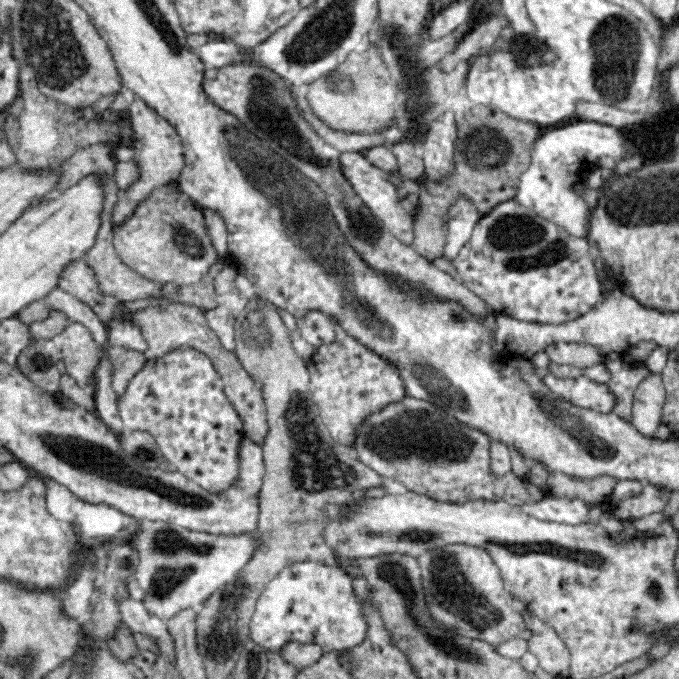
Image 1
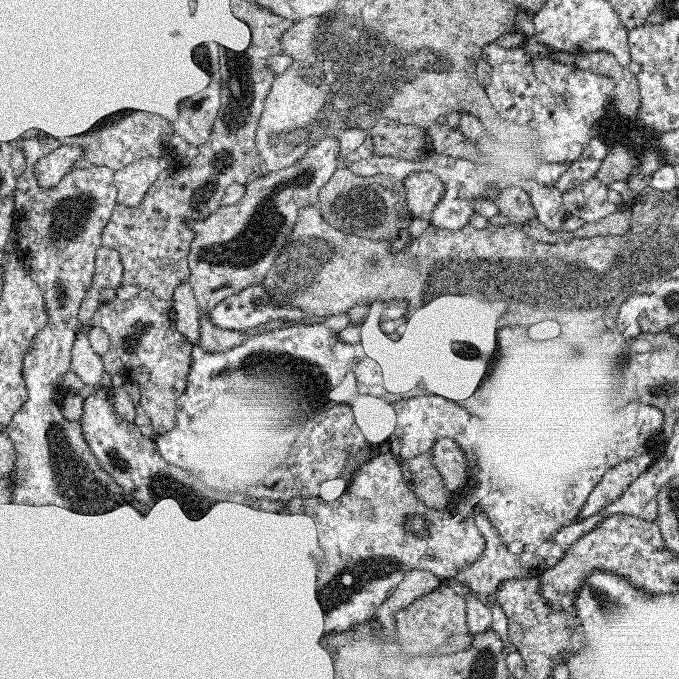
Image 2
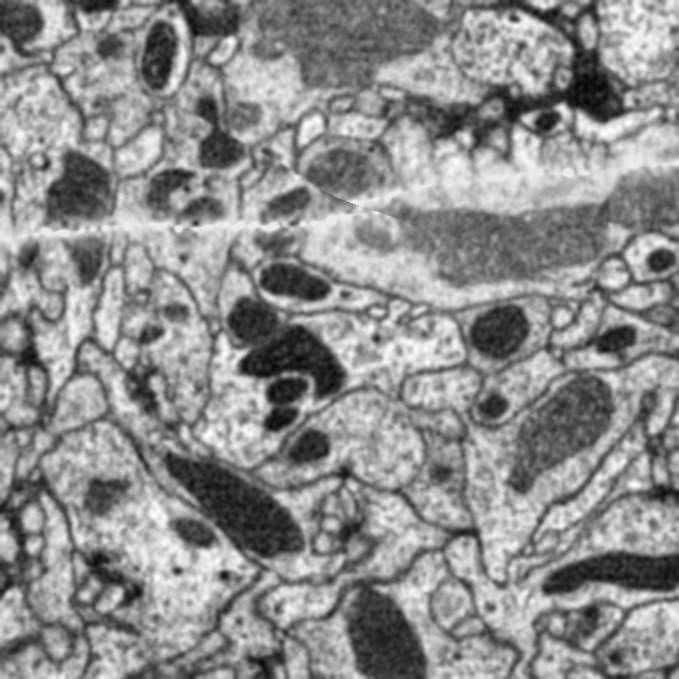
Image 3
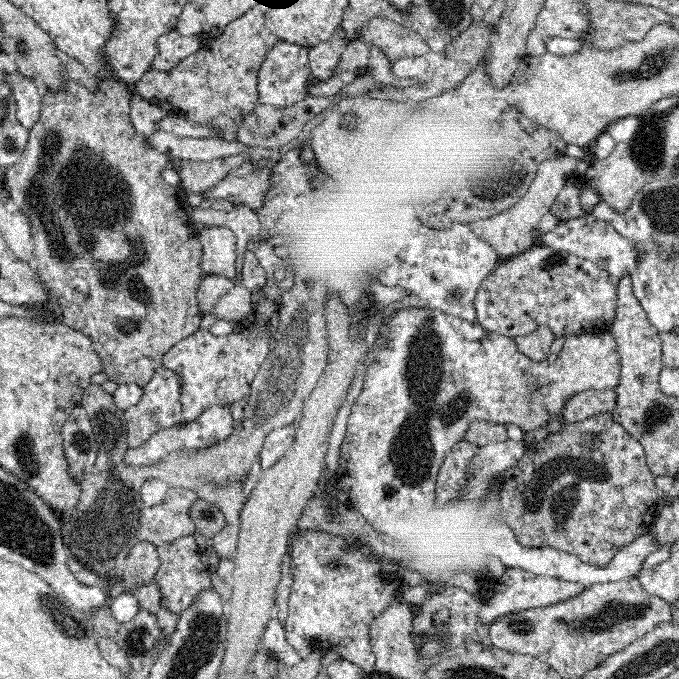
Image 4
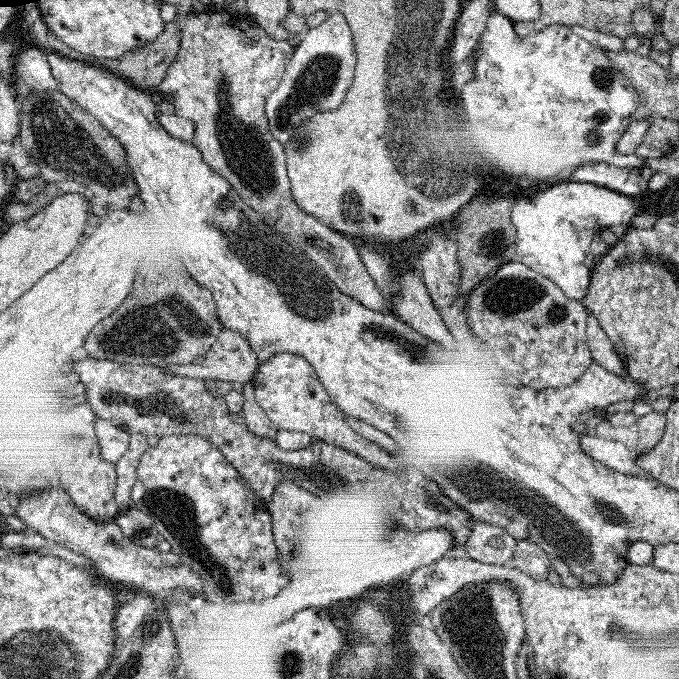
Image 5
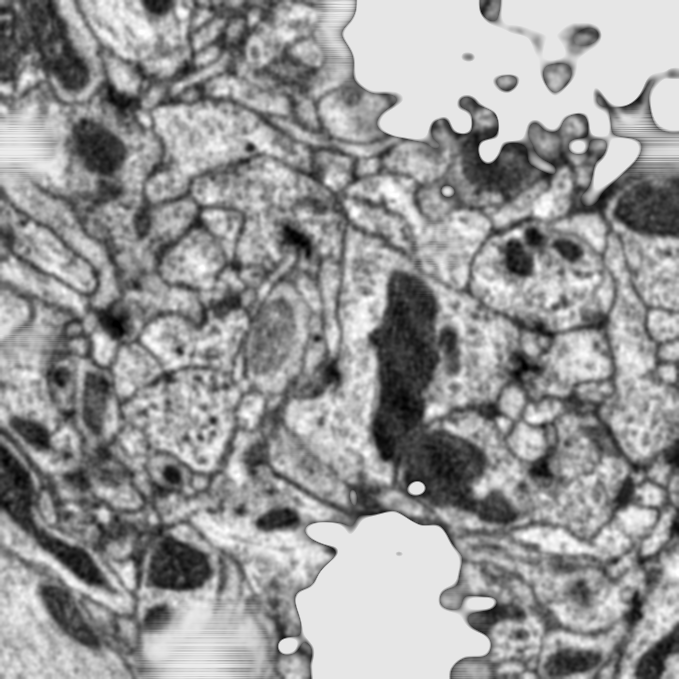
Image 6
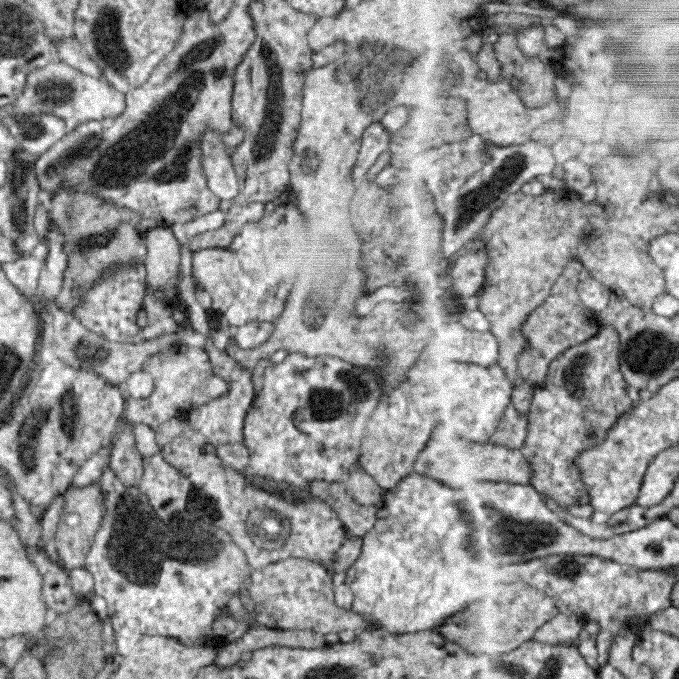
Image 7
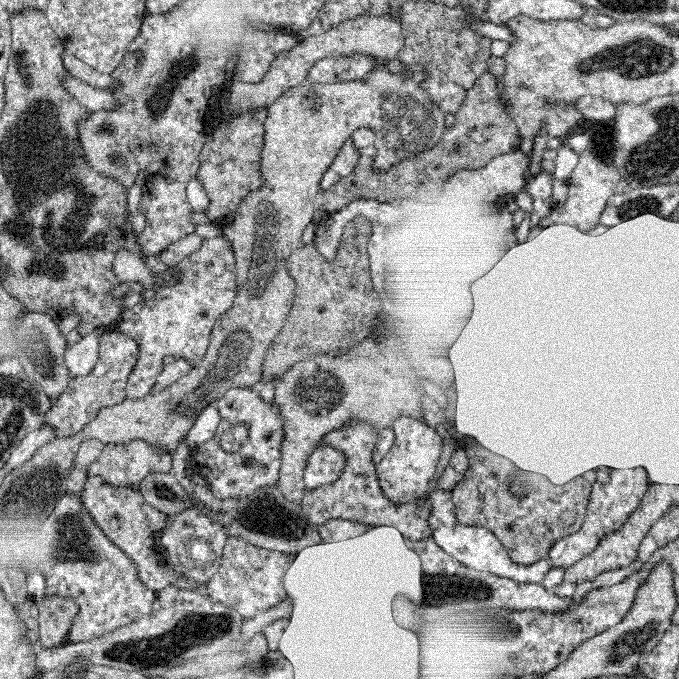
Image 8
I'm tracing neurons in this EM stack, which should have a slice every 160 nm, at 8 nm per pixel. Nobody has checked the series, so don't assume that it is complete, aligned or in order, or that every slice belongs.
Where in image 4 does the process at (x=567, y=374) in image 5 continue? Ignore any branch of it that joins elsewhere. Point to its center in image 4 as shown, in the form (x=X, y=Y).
(x=542, y=286)

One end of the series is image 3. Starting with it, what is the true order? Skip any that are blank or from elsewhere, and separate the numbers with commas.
3, 2, 7, 8, 4, 6, 1, 5

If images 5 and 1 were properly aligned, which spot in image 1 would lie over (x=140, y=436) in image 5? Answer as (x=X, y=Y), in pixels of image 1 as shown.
(x=144, y=365)

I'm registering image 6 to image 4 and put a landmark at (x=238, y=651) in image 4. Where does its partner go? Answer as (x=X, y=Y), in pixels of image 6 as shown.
(x=201, y=604)

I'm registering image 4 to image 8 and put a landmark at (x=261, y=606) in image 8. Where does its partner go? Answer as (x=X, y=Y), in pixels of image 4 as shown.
(x=328, y=620)

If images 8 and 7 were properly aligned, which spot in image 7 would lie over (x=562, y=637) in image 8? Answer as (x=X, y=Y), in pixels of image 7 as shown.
(x=643, y=581)

